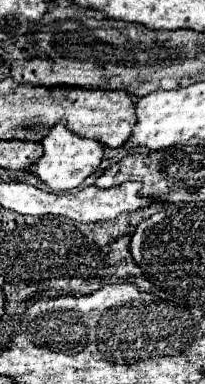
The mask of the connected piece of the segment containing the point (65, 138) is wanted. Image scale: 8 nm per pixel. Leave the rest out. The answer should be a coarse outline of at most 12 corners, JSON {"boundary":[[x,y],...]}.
{"boundary":[[57,123],[33,171],[53,191],[79,187],[103,159],[99,141]]}

